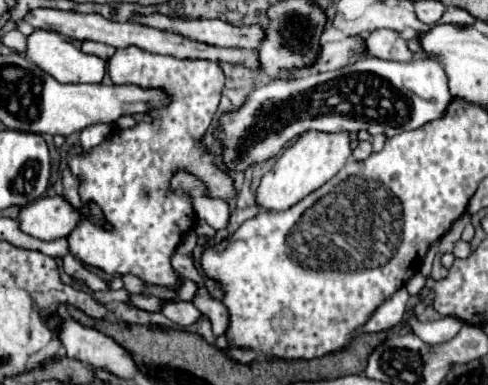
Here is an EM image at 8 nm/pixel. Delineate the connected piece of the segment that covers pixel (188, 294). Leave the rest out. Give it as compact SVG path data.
M187 279L187 281L181 285L181 289L177 291L175 299L171 299L171 301L193 301L195 295L197 295L197 291L199 291L199 285L197 285L195 281Z

